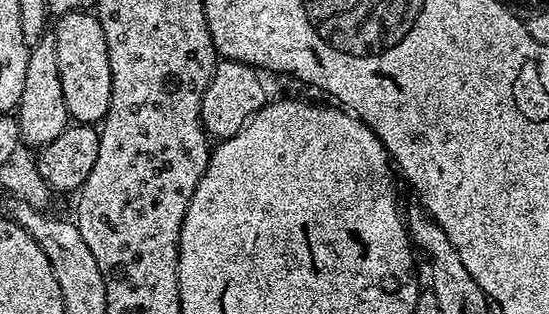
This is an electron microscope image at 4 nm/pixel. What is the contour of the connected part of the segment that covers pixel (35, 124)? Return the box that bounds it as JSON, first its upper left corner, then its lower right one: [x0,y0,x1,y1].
[16,32,71,148]

